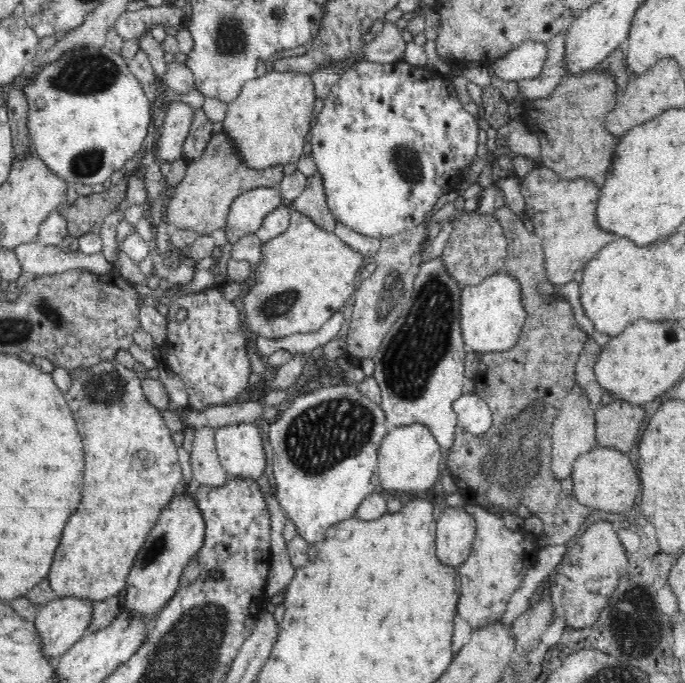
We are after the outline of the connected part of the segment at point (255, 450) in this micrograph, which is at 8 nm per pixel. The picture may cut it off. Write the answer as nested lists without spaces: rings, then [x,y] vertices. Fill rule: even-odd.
[[[238,423],[214,431],[216,454],[222,468],[233,477],[257,482],[266,469],[261,424]]]

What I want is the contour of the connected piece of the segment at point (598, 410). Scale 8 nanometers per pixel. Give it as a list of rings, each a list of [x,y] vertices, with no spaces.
[[[621,399],[594,406],[596,447],[615,448],[626,454],[634,448],[646,411]]]

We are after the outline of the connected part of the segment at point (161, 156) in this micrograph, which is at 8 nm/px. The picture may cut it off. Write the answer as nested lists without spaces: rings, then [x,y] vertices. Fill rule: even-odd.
[[[174,102],[167,106],[160,136],[152,148],[160,164],[165,160],[172,163],[181,158],[181,146],[191,127],[194,108],[188,104]]]

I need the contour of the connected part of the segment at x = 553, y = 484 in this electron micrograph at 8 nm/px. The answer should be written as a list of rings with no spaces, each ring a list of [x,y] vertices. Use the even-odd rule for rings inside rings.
[[[514,214],[514,218],[504,218],[496,221],[504,228],[507,239],[507,256],[504,270],[510,277],[514,277],[521,286],[521,303],[525,307],[527,317],[523,324],[518,344],[505,351],[484,353],[478,363],[477,375],[474,378],[474,392],[483,397],[493,414],[491,427],[478,439],[469,435],[458,433],[454,437],[453,448],[444,457],[444,467],[452,472],[457,492],[465,503],[482,506],[490,514],[500,517],[500,508],[509,511],[524,504],[532,516],[543,520],[543,533],[545,538],[539,537],[536,544],[542,548],[548,545],[568,545],[583,520],[592,510],[579,503],[566,504],[560,488],[560,481],[551,474],[551,424],[561,411],[563,402],[568,398],[572,387],[575,386],[575,364],[579,354],[584,348],[588,336],[574,319],[570,303],[559,294],[540,294],[537,286],[547,281],[544,271],[544,254],[542,241],[526,228],[522,218]]]

